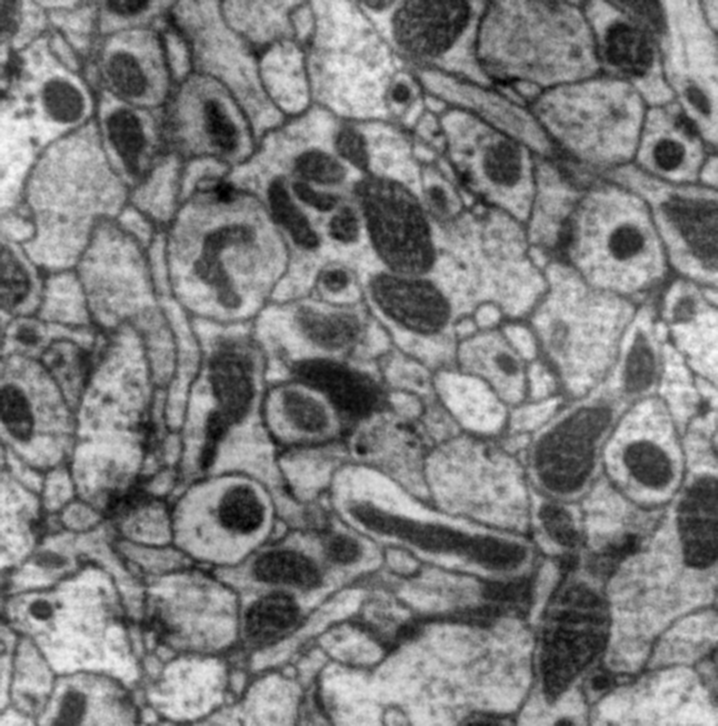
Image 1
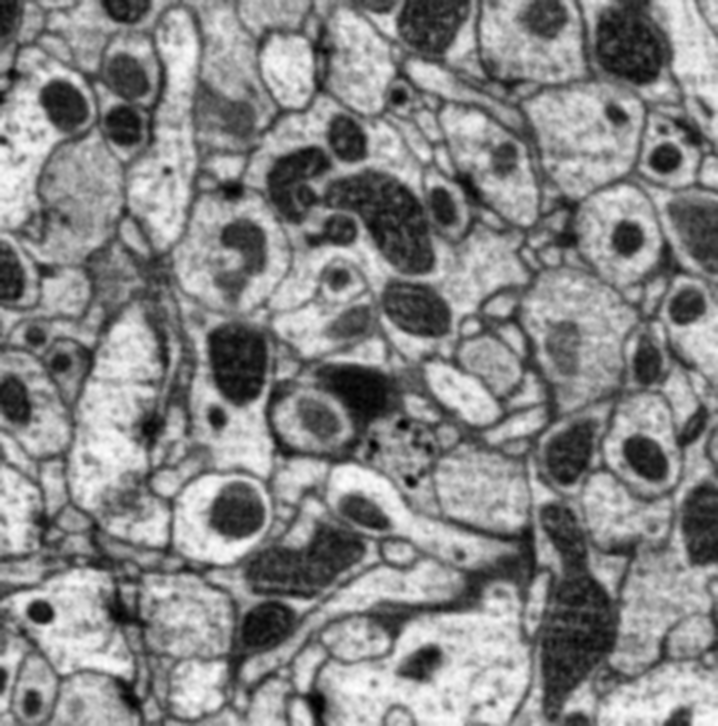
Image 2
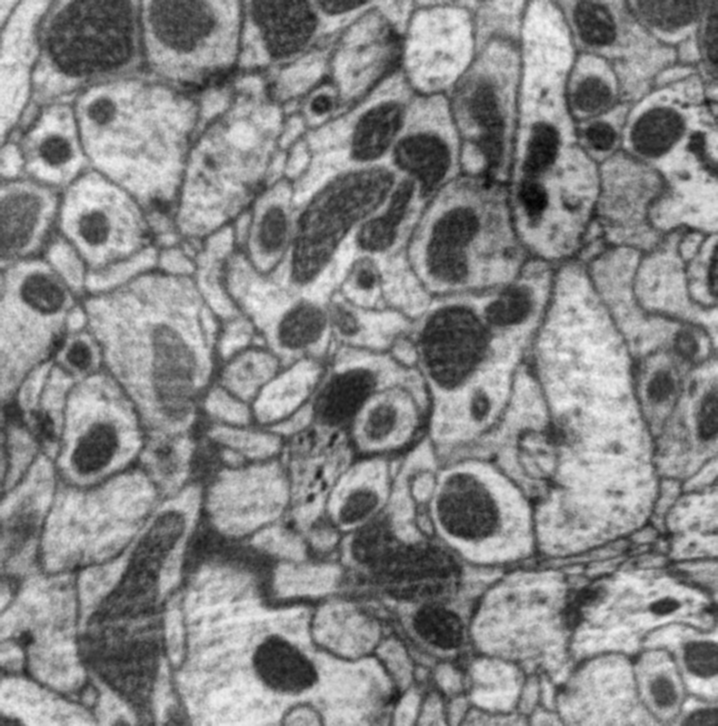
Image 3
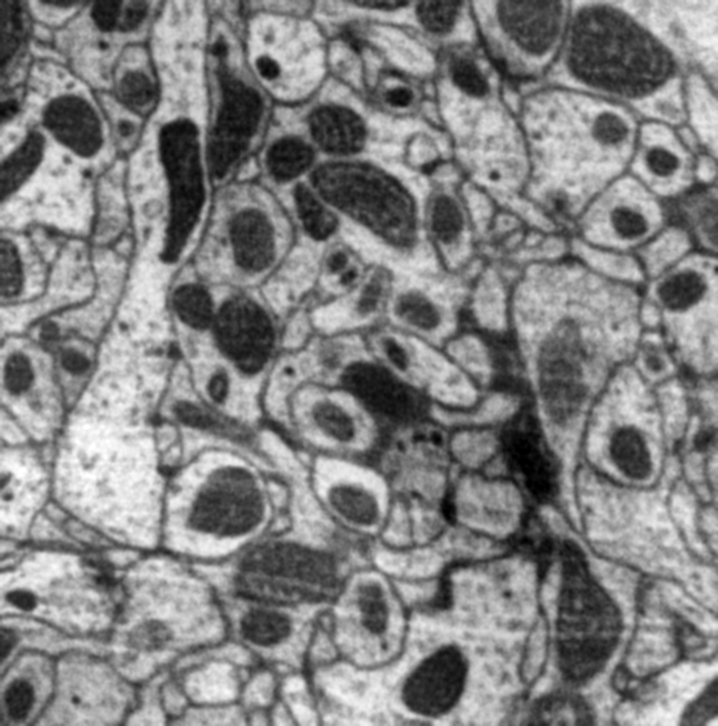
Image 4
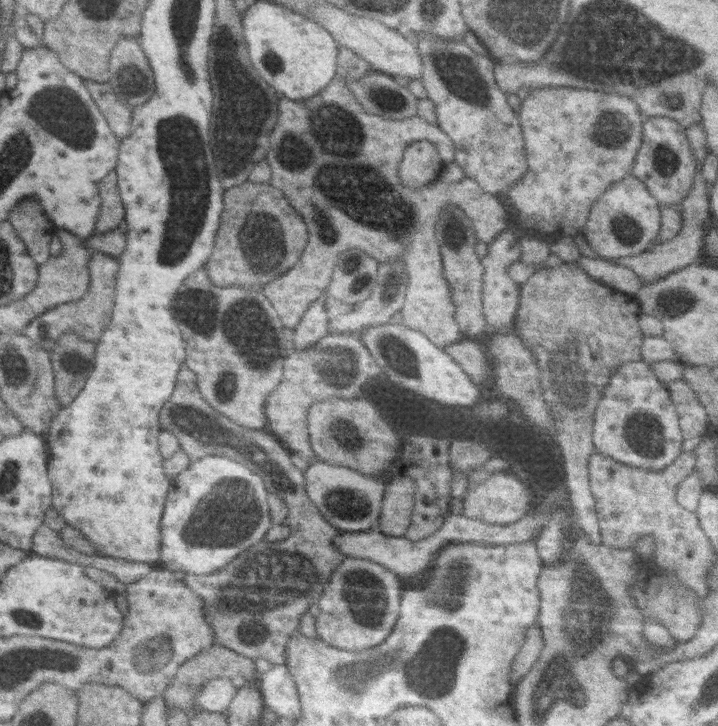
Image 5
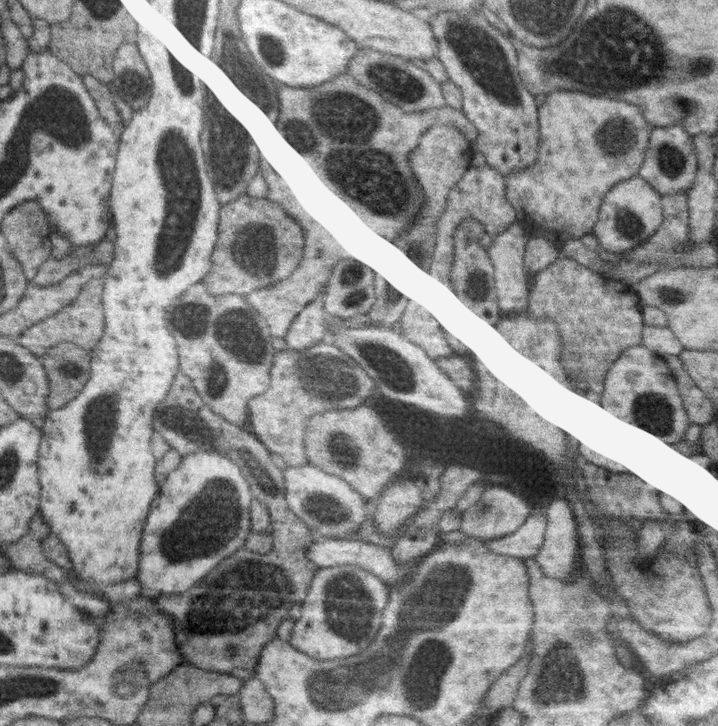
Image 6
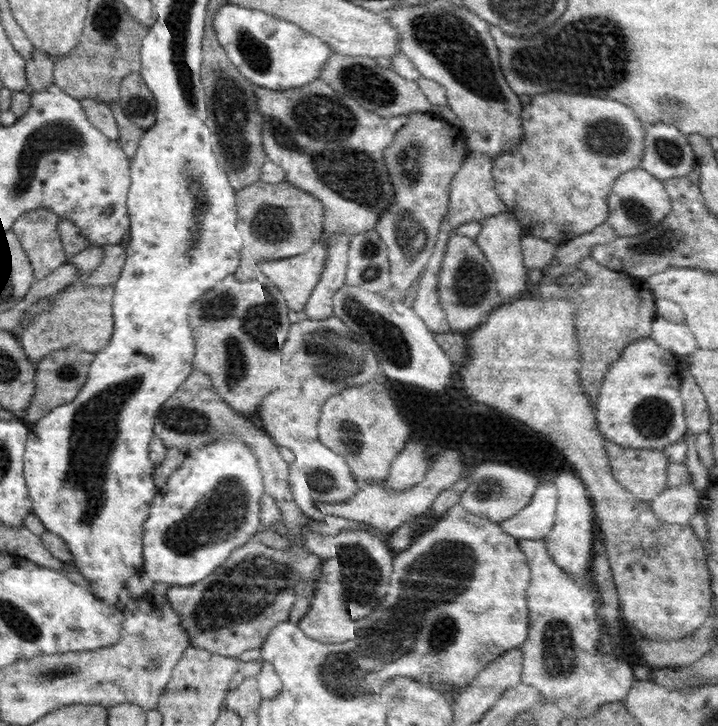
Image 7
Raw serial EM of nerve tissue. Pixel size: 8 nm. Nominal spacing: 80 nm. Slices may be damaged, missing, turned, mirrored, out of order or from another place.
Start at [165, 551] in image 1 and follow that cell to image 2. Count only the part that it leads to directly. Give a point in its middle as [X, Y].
[166, 561]

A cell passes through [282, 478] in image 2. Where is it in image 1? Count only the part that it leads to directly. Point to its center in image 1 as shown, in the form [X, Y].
[309, 471]

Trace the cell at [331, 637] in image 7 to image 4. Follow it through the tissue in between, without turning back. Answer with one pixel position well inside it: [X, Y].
[369, 625]

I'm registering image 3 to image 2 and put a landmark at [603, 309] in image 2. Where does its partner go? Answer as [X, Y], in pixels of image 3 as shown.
[125, 306]

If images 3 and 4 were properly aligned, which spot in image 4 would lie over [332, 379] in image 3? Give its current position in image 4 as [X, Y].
[383, 367]

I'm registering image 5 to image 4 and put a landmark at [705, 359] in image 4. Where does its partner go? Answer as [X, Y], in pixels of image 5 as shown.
[711, 362]

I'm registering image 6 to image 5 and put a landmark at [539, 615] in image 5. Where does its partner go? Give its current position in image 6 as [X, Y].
[534, 621]

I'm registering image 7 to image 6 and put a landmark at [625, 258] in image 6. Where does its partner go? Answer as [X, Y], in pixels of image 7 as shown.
[637, 249]

